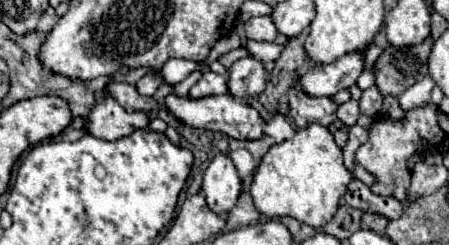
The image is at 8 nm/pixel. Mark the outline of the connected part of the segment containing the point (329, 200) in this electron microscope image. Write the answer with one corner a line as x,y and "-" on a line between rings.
309,123
307,127
297,129
291,139
273,145
267,151
255,171
251,195
255,207
267,217
289,215
311,227
321,227
337,211
349,181
351,173
343,163
343,151
335,143
333,133
319,123

